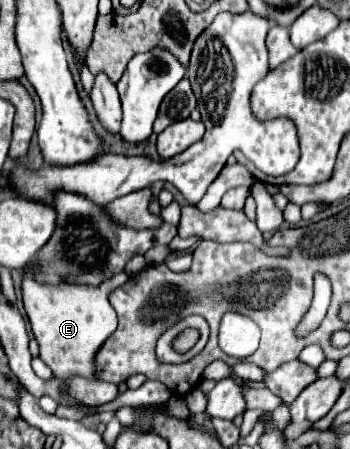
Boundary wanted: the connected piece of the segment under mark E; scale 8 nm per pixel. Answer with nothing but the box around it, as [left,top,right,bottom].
[21,267,129,377]

